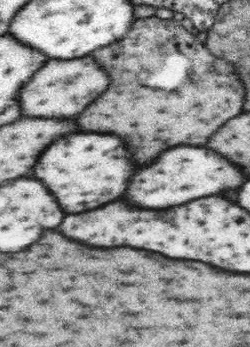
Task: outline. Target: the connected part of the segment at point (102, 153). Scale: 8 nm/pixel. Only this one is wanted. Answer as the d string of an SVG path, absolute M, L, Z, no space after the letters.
M81 133L53 143L39 159L35 177L45 181L67 213L83 213L123 197L123 189L127 189L127 181L131 181L135 169L139 169L139 165L127 157L127 145L123 145L119 137Z

